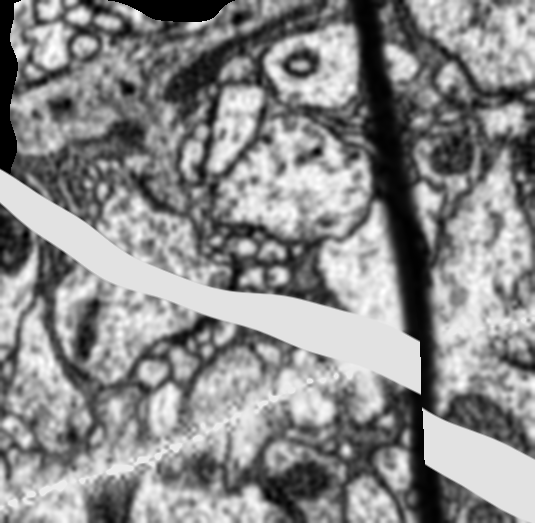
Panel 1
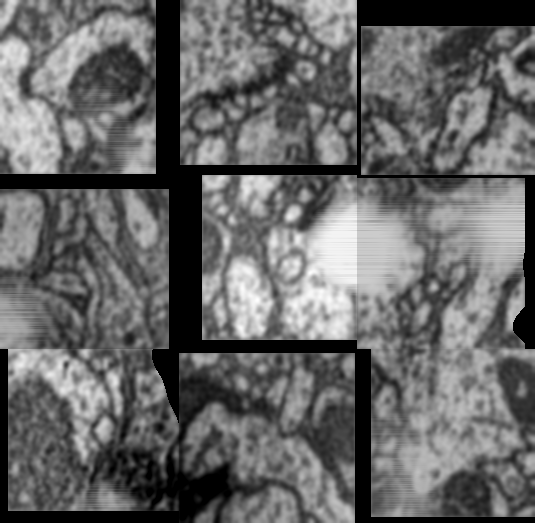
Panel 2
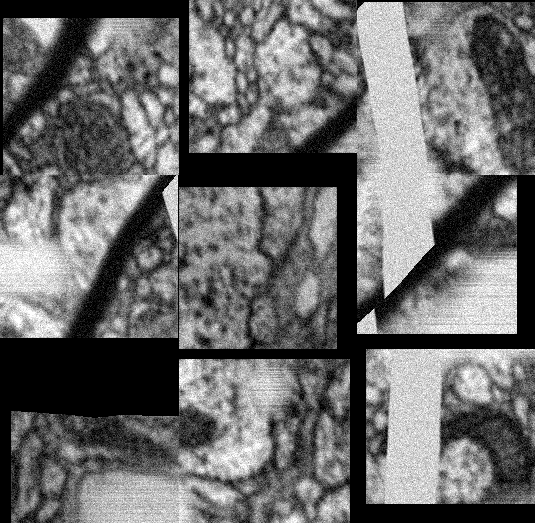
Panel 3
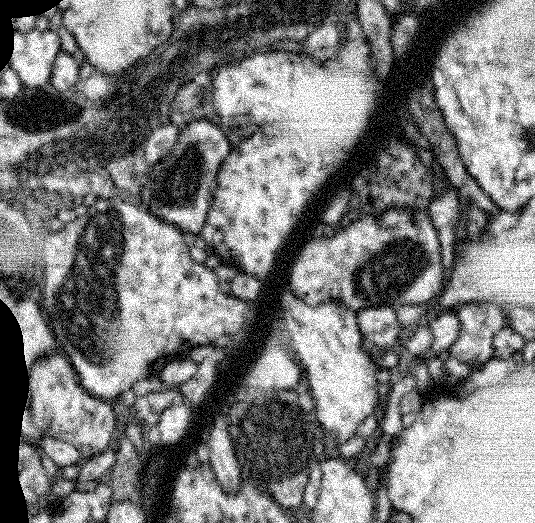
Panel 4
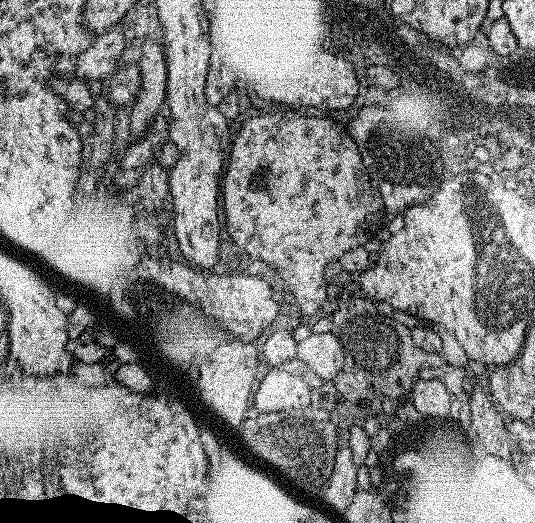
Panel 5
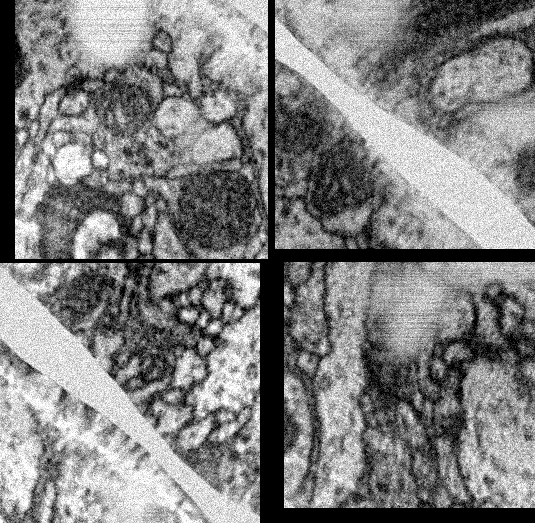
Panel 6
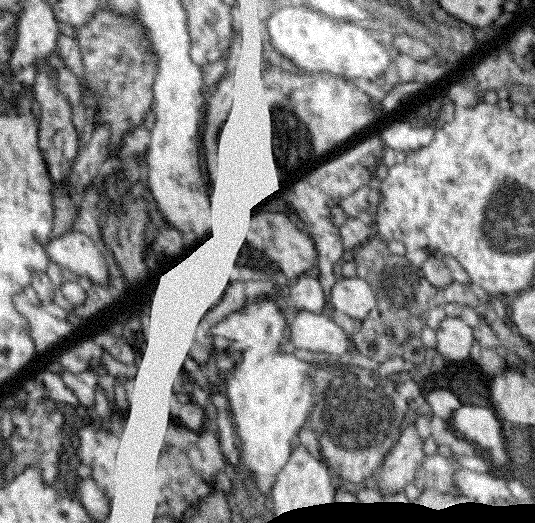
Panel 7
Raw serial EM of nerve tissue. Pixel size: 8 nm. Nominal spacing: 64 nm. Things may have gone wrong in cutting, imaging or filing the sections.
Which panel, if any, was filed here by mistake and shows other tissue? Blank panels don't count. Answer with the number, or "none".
none

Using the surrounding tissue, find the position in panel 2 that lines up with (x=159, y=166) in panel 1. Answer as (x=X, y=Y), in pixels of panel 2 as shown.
(x=430, y=118)

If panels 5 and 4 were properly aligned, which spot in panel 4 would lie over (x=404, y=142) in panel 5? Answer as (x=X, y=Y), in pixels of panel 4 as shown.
(x=171, y=168)

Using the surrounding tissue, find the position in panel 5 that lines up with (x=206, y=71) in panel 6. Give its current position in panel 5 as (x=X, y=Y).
(x=286, y=313)

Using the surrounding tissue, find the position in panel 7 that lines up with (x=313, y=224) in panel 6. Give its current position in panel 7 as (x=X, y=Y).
(x=440, y=130)

